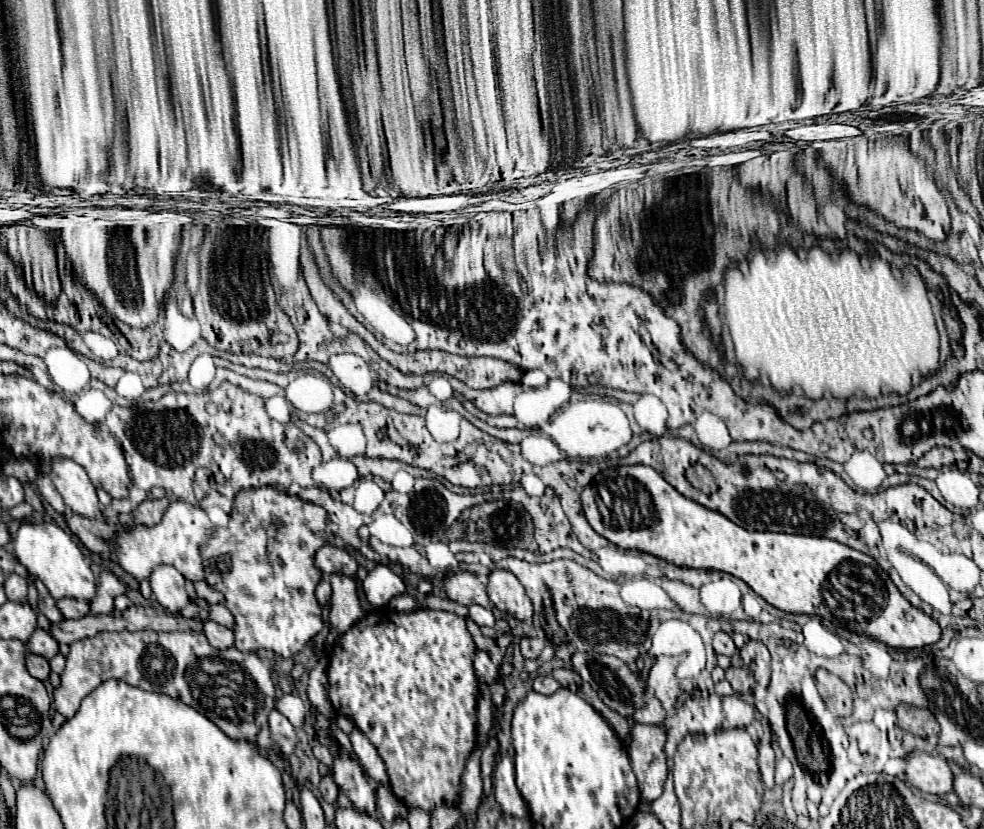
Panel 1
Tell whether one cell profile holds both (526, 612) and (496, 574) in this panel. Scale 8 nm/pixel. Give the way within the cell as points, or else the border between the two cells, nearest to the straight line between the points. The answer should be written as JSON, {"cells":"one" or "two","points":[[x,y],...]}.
{"cells":"one","points":[[520,600],[509,592]]}

